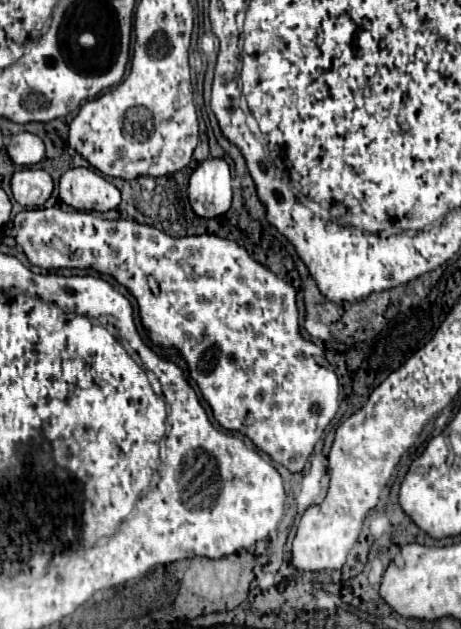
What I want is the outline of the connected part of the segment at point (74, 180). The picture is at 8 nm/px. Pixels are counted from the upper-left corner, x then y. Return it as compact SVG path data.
M68 169L60 177L60 199L76 211L110 211L120 203L120 191L94 169Z

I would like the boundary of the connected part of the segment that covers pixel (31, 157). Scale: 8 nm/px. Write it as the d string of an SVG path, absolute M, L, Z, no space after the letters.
M20 133L10 139L6 153L14 165L36 165L44 157L44 143L34 133Z

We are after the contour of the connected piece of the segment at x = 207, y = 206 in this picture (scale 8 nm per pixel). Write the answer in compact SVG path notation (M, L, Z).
M206 159L190 175L190 205L198 217L218 217L232 203L232 175L224 159Z

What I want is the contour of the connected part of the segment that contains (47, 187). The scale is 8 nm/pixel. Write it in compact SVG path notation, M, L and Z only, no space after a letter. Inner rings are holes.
M22 169L12 175L10 187L14 199L20 205L34 209L46 203L46 199L52 195L54 183L52 177L42 169Z

